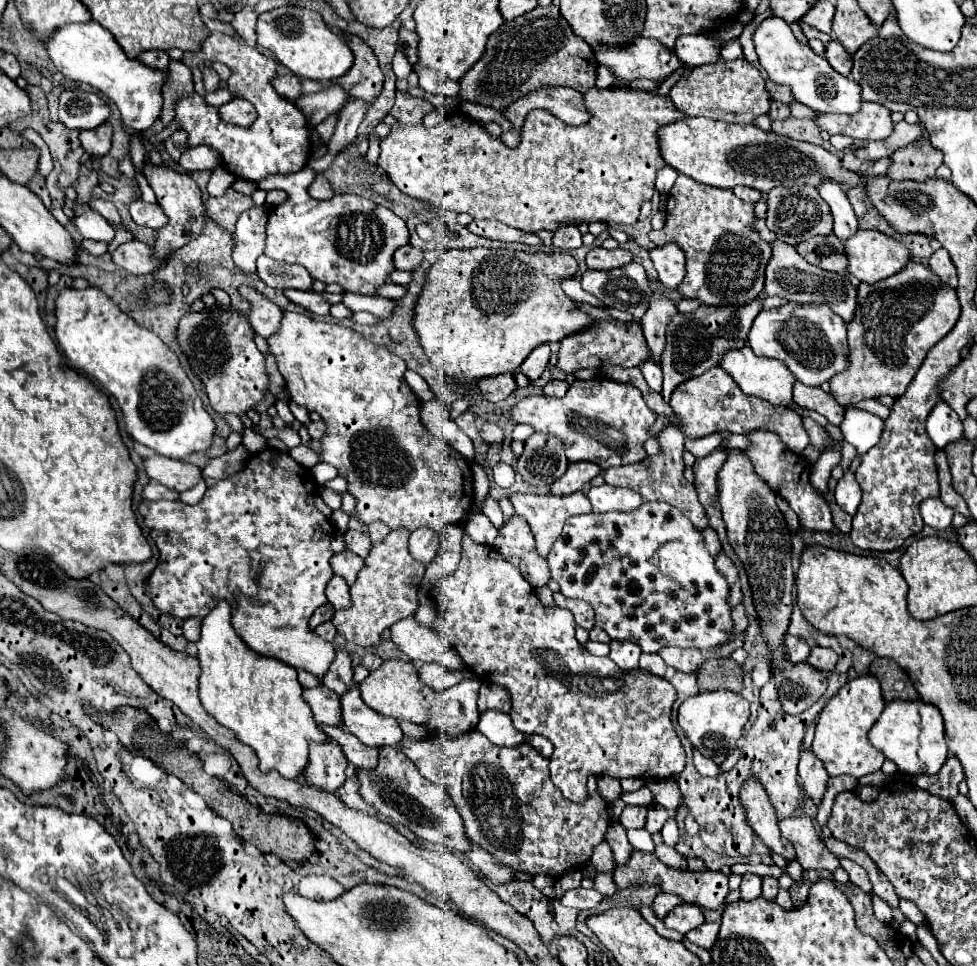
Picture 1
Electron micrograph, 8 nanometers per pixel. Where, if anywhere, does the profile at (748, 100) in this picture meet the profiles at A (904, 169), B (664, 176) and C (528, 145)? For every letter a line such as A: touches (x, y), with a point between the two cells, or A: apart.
A: apart
B: apart
C: touches (675, 107)

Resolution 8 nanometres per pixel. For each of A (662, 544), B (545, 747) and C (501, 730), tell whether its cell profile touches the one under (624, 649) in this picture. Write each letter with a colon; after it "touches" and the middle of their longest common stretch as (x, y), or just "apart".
A: touches (629, 641)
B: apart
C: apart

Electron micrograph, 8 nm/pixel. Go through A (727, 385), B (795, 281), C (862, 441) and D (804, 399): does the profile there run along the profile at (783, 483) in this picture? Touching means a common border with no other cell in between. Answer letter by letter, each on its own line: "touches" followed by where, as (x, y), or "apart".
A: touches (779, 439)
B: apart
C: apart
D: apart

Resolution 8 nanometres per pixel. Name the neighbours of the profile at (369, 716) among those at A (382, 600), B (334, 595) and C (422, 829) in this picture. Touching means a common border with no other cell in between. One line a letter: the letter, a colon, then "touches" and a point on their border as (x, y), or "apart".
A: apart
B: apart
C: touches (388, 745)

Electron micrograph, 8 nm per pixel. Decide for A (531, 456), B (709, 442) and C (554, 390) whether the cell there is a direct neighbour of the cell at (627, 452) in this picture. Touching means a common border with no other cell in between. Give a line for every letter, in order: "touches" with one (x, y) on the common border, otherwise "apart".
A: touches (560, 440)
B: apart
C: touches (557, 397)

